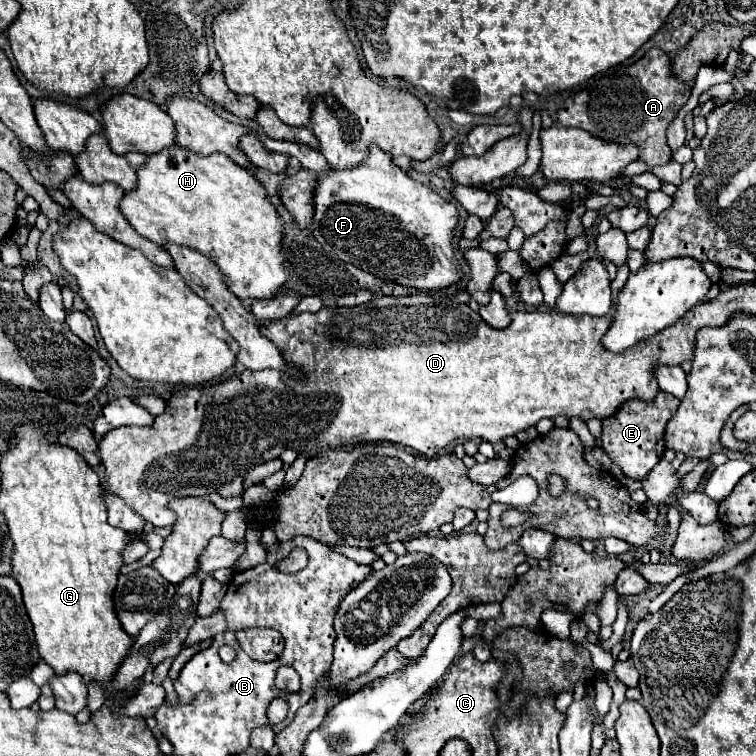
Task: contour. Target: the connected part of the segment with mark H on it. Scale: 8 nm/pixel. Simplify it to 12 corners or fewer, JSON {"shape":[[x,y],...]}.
{"shape":[[148,156],[120,210],[212,256],[240,300],[286,284],[284,222],[226,156]]}

